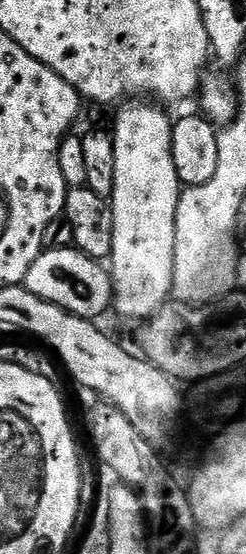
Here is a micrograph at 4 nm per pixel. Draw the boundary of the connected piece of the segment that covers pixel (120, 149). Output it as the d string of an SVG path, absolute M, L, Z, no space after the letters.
M129 101L121 109L111 126L115 145L115 189L111 200L115 217L115 241L111 256L112 306L115 311L117 307L118 313L125 319L149 321L170 302L173 294L175 213L179 209L183 184L175 173L175 161L171 157L173 123L160 111L162 108L149 101Z

